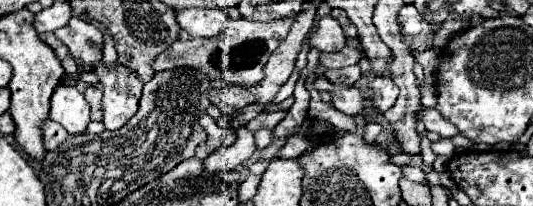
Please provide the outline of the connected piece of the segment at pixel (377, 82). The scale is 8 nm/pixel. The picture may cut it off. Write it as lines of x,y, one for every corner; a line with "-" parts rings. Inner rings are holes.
386,75
374,77
368,83
368,89
372,89
372,105
374,105
374,109
378,109
378,113
388,111
398,99
398,87

